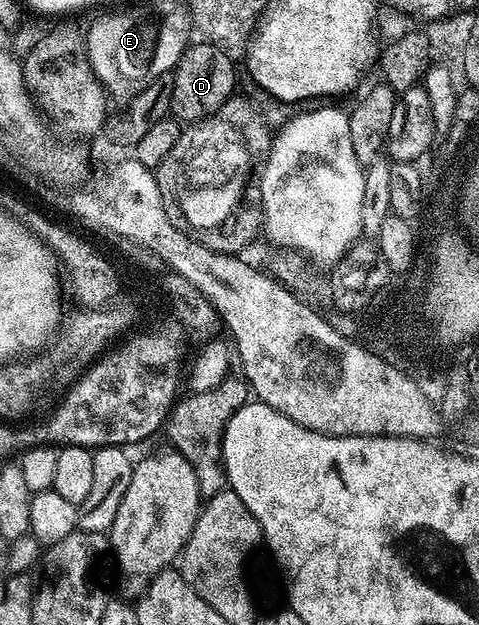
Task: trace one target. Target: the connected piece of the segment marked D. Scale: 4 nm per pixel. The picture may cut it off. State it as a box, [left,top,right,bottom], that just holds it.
[170,40,235,124]

